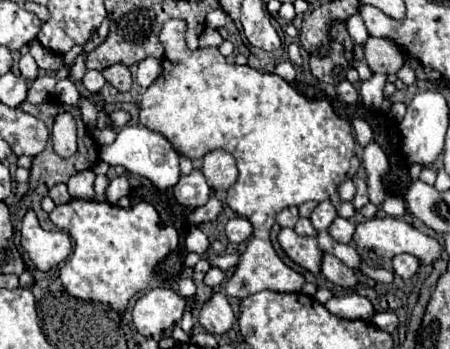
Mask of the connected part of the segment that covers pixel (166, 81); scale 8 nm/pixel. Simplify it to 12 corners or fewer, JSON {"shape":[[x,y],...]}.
{"shape":[[169,19],[139,121],[189,159],[239,167],[226,203],[253,237],[227,295],[299,293],[277,211],[347,179],[331,99],[191,51]]}

